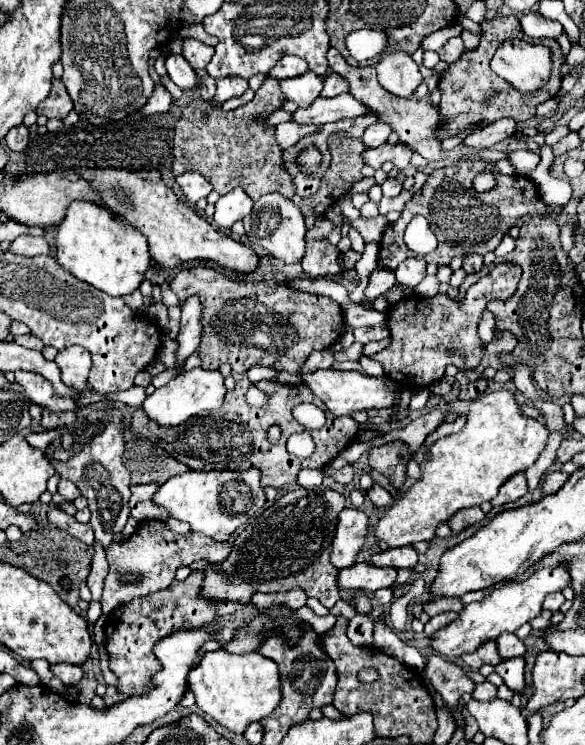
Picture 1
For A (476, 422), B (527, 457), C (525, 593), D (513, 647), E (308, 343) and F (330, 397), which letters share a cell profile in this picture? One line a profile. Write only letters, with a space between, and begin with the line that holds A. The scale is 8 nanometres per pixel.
A B
C
D
E
F

